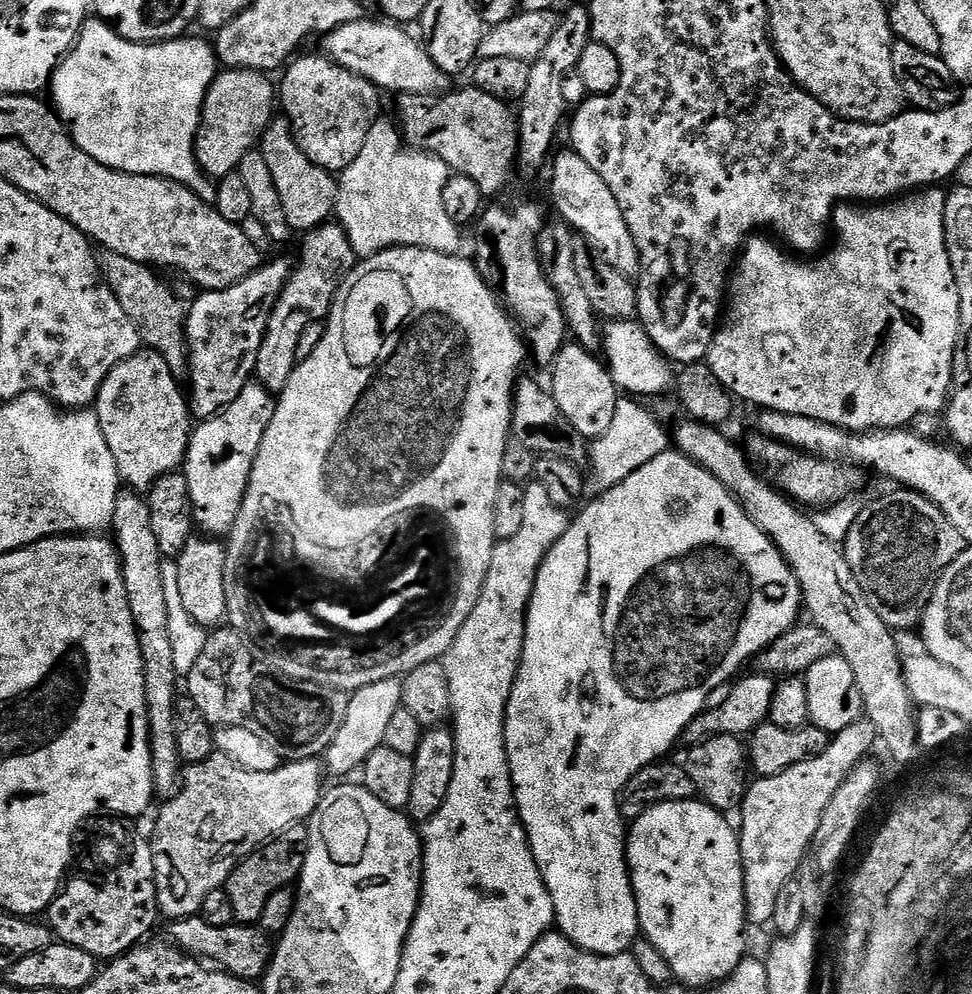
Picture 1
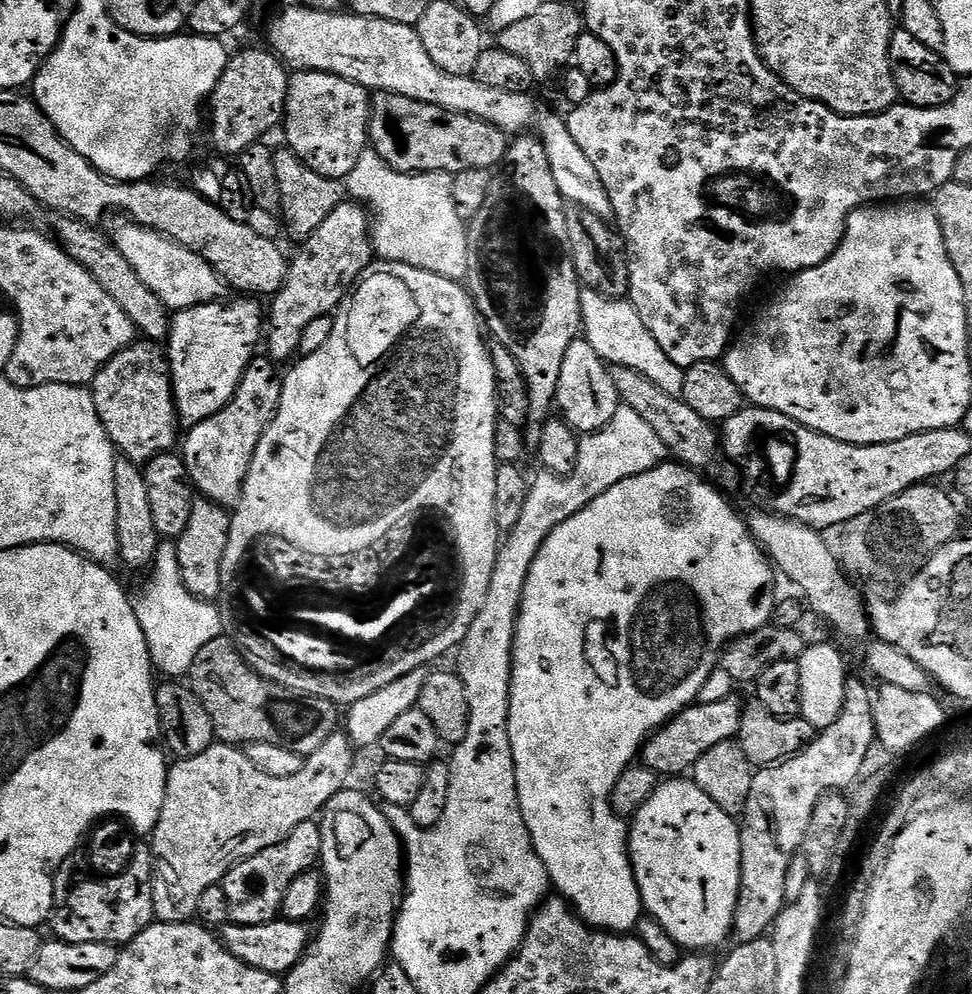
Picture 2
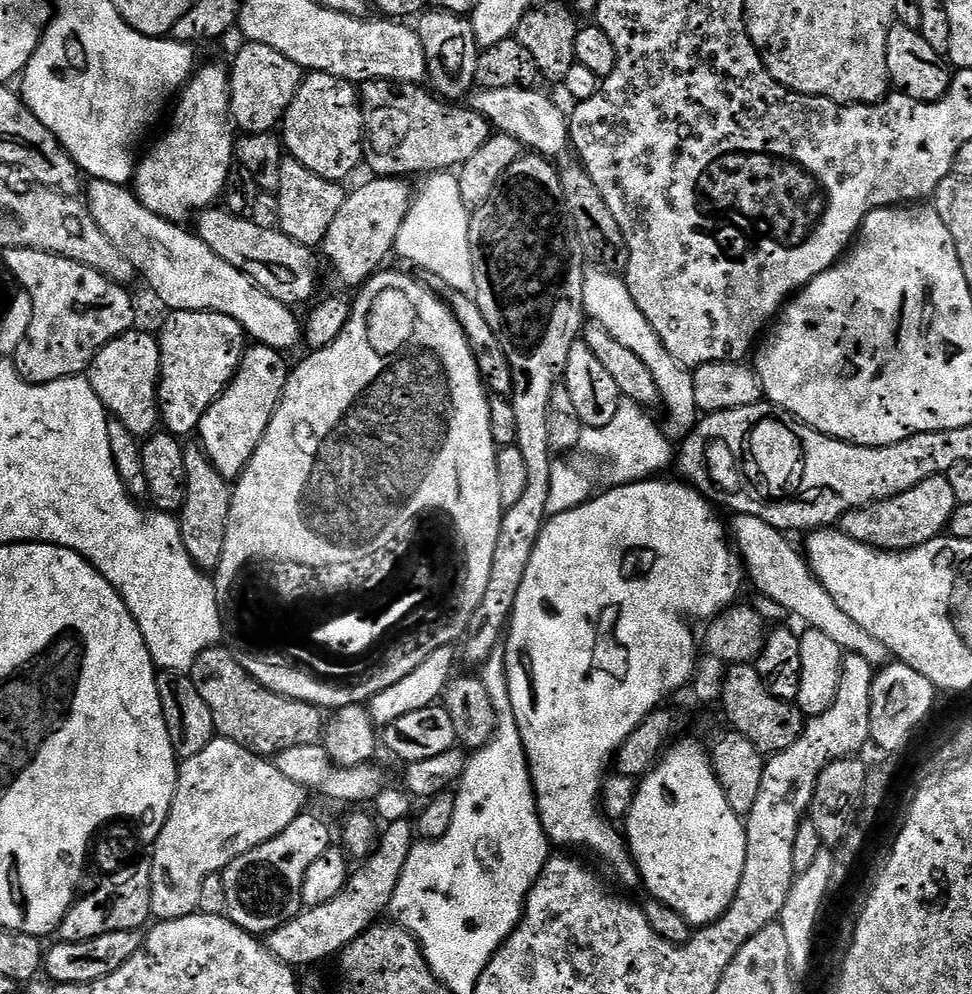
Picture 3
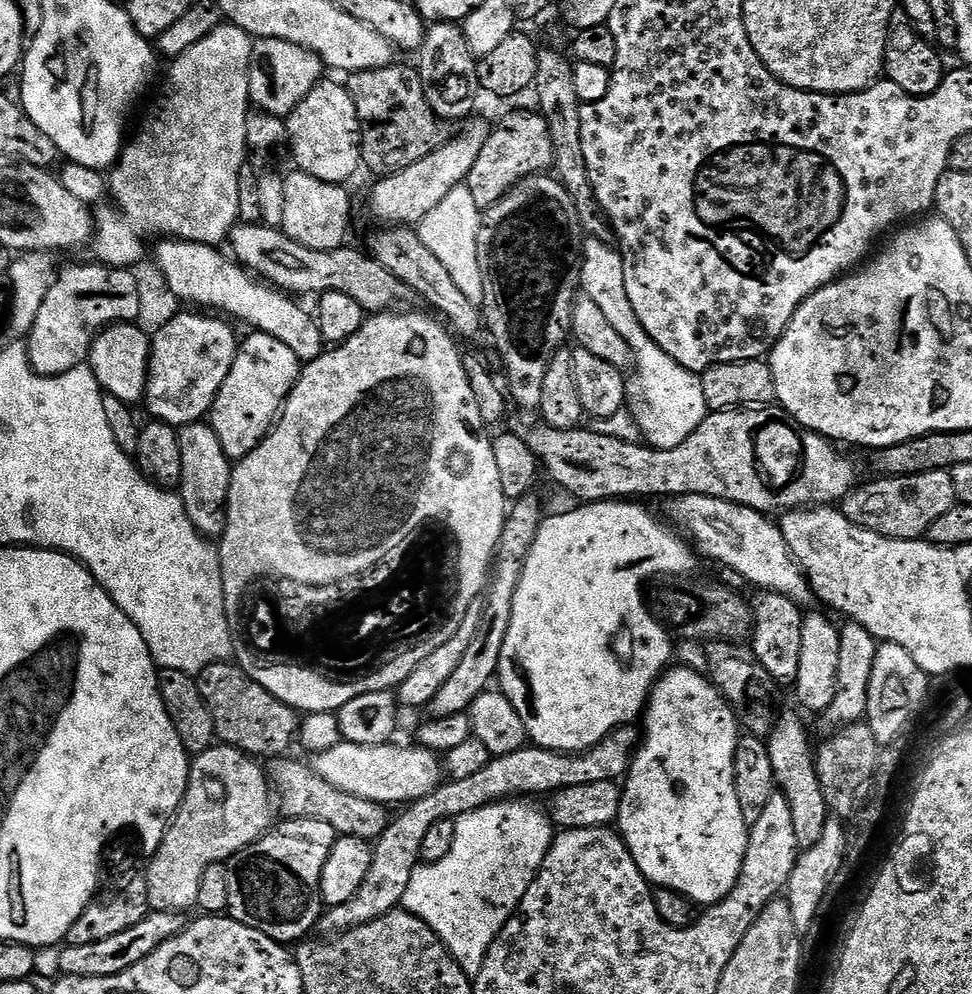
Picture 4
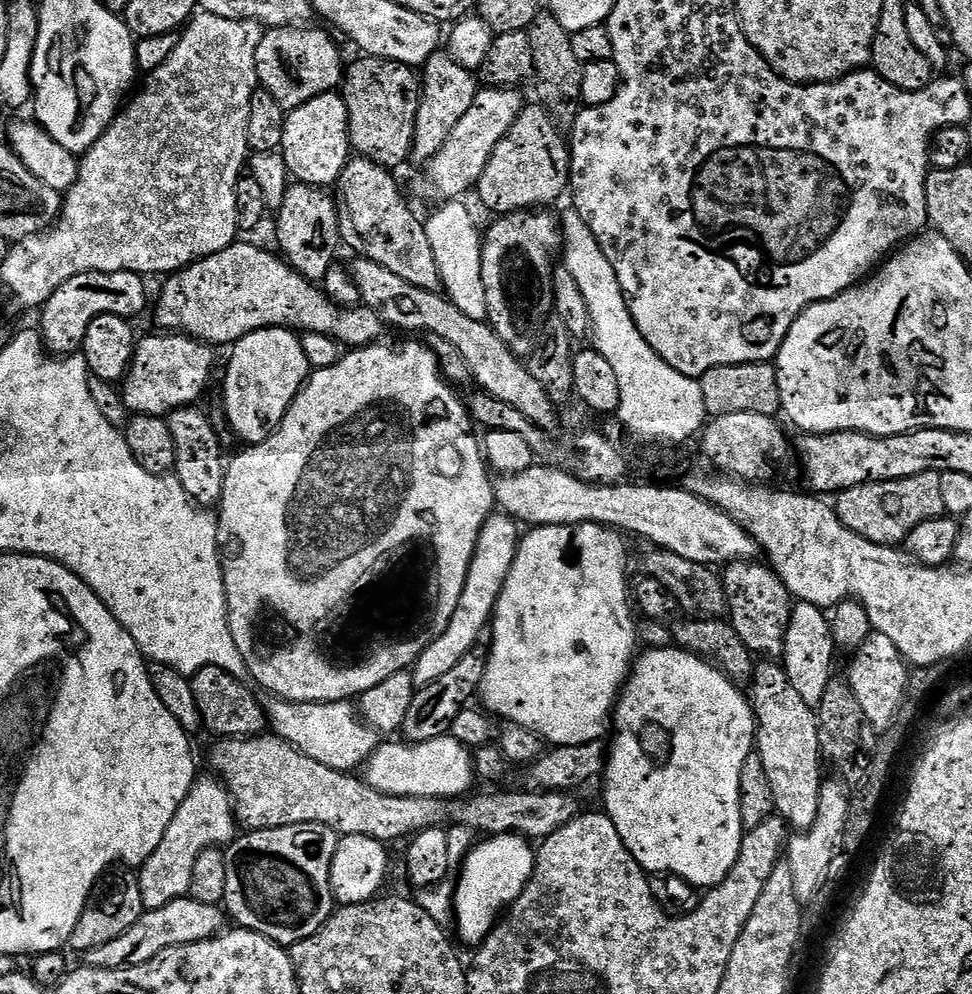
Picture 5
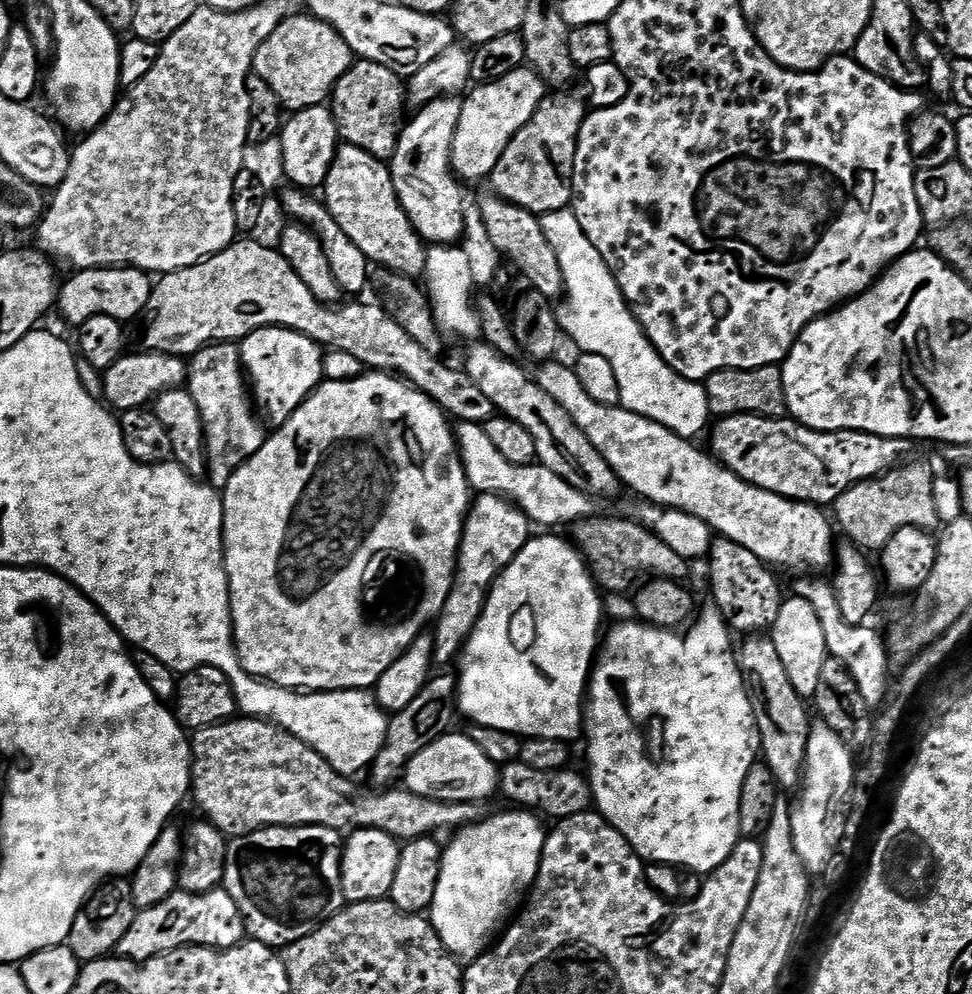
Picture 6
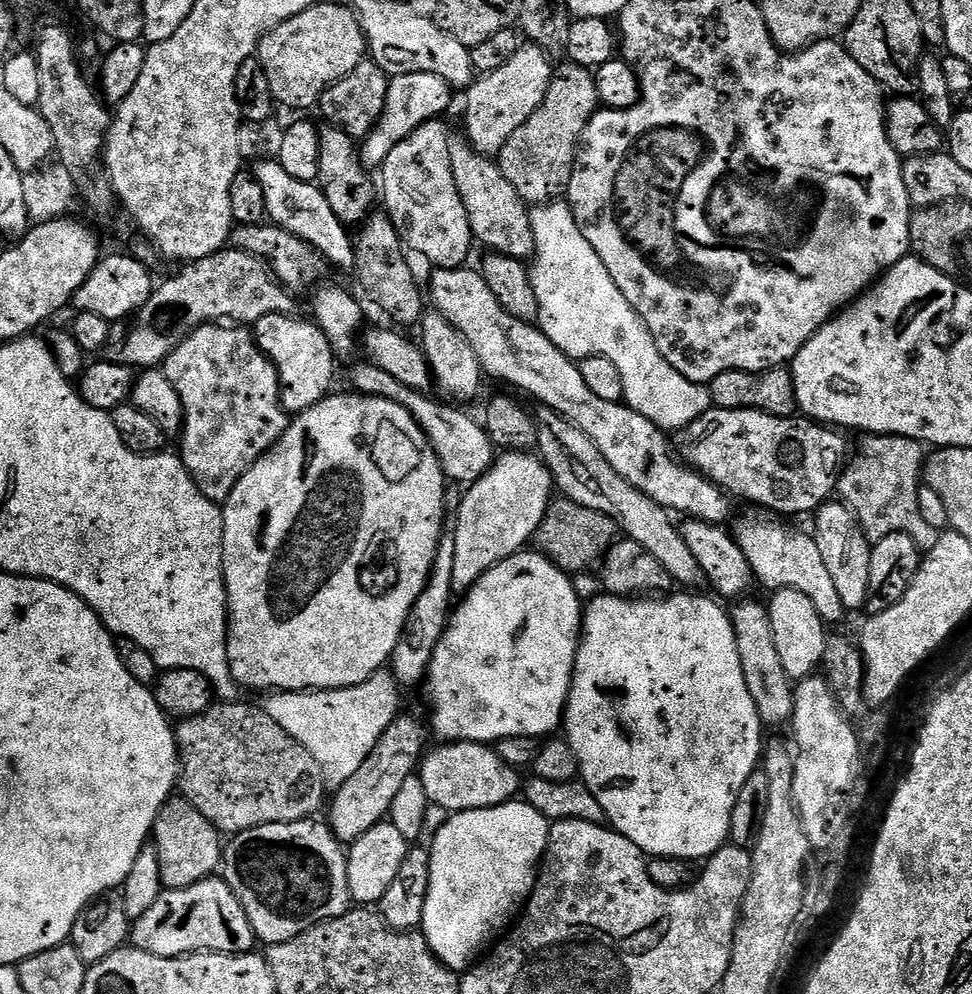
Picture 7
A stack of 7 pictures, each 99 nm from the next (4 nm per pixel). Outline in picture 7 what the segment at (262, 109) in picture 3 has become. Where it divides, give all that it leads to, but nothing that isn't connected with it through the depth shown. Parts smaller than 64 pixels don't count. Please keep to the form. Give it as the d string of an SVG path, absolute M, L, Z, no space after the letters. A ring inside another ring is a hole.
M318 2L310 10L302 10L294 18L282 22L270 30L260 40L258 59L262 70L266 70L266 82L270 82L273 101L277 105L285 104L288 108L312 108L320 103L320 95L334 82L346 78L354 66L366 59L366 41L364 31L355 11L351 7L343 8L340 4Z

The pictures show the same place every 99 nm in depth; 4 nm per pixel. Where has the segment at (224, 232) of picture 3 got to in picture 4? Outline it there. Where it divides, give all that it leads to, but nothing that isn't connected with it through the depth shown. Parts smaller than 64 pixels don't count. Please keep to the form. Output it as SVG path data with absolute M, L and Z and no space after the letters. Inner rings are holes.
M237 223L232 230L230 237L230 245L232 244L231 255L249 273L255 274L261 281L267 282L269 285L275 286L279 291L285 294L297 294L308 296L319 294L321 292L337 292L338 294L350 294L350 298L354 298L354 302L358 302L358 306L362 306L365 313L379 314L385 310L395 309L397 306L408 306L411 300L414 300L414 293L411 288L407 288L398 278L394 278L394 274L390 274L390 270L386 270L386 266L382 266L371 255L359 252L356 248L345 246L335 248L329 252L319 252L318 250L310 250L306 246L302 246L298 242L294 242L287 236L283 230L279 228L269 228L263 223L256 224Z

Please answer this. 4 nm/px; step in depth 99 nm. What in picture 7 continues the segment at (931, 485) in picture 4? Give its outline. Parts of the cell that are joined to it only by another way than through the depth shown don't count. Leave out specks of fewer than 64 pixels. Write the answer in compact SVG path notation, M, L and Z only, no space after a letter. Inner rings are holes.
M864 434L859 439L860 445L857 448L855 445L854 455L845 463L836 481L839 499L856 515L869 542L901 532L914 538L921 553L934 550L934 546L938 546L941 529L930 526L918 507L926 463L925 445L905 436Z

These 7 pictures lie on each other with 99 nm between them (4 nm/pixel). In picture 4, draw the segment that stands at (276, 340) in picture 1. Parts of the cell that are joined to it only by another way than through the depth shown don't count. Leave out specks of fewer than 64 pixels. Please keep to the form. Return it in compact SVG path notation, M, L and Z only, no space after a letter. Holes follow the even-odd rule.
M469 119L463 125L465 128L453 140L445 139L426 158L414 162L414 166L406 166L401 172L393 172L392 175L375 181L377 184L372 188L372 197L368 204L372 207L373 214L381 220L381 225L419 225L423 217L446 198L446 194L467 181L474 162L478 162L478 154L482 154L482 146L486 146L490 131L490 124L476 119Z

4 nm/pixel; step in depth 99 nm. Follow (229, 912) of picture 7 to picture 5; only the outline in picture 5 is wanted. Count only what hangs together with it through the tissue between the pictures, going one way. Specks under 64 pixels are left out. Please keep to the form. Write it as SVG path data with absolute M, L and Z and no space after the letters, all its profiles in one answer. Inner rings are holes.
M191 898L175 900L161 908L145 910L138 918L138 922L134 922L134 926L126 930L126 934L118 934L114 942L106 942L106 946L98 946L94 950L83 953L82 960L89 968L106 970L138 966L142 962L150 962L154 954L162 954L162 950L170 946L209 940L225 927L224 920L226 921L225 913L217 905L203 904Z

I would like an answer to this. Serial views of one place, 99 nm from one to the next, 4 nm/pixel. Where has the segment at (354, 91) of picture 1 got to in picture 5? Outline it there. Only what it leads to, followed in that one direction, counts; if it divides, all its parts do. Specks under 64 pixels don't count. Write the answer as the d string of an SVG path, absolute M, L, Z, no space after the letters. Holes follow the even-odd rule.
M336 90L323 92L318 98L310 98L310 102L291 109L284 118L278 151L293 181L322 189L335 185L350 159L348 115L343 95Z

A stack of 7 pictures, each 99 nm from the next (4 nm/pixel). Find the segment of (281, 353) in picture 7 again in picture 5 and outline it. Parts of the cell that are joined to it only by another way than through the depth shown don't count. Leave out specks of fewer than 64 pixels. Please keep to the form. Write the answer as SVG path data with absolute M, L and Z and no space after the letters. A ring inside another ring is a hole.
M263 328L262 330L254 330L250 334L246 334L241 340L237 340L235 344L231 345L228 356L228 369L224 372L224 416L228 419L228 428L241 440L241 445L251 446L260 444L275 432L276 427L280 425L285 414L288 412L288 407L292 404L292 399L300 393L304 386L305 380L310 375L310 365L308 359L304 354L304 347L301 339L292 331L286 328Z

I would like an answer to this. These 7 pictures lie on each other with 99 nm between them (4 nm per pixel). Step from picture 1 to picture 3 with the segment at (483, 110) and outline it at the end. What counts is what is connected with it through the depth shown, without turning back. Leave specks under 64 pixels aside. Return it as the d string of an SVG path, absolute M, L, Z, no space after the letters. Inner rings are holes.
M365 80L359 85L358 95L360 98L360 109L364 111L364 135L366 137L366 164L373 168L375 175L380 178L412 178L415 172L421 174L443 173L445 170L455 169L457 166L464 164L474 154L478 154L478 150L482 150L482 146L486 146L488 137L493 135L494 129L489 124L485 116L480 116L470 106L464 108L456 108L455 103L449 102L435 94L427 87L419 84L407 84L398 80Z

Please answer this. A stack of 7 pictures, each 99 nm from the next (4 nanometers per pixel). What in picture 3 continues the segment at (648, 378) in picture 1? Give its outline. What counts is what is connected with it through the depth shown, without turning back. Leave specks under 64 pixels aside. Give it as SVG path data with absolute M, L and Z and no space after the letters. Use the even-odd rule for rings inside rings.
M592 268L585 271L583 304L589 319L595 320L620 344L632 348L653 372L654 382L657 383L660 391L659 403L668 407L668 420L672 423L673 430L680 432L679 434L691 432L698 423L692 372L679 364L657 338L656 332L646 322L645 315L638 310L637 303L630 294L627 281L619 275L608 273L603 269Z

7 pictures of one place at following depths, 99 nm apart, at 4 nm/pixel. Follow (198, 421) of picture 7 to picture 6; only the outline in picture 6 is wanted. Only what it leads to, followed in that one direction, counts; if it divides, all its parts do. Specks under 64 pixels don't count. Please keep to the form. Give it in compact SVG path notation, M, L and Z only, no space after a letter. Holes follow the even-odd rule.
M235 343L210 344L187 361L186 387L202 414L204 423L204 454L208 457L207 483L217 490L230 482L234 470L242 466L266 439L266 428L254 411L254 400L246 383L240 349Z

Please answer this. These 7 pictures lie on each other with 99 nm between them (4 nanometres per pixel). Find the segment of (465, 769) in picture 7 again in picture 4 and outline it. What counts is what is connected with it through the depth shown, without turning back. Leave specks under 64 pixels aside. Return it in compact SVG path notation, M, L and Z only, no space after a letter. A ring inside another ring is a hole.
M397 742L386 744L335 744L325 752L311 757L310 767L338 790L346 790L358 798L366 798L385 806L407 806L418 798L426 798L442 783L442 760L429 748L403 748Z

